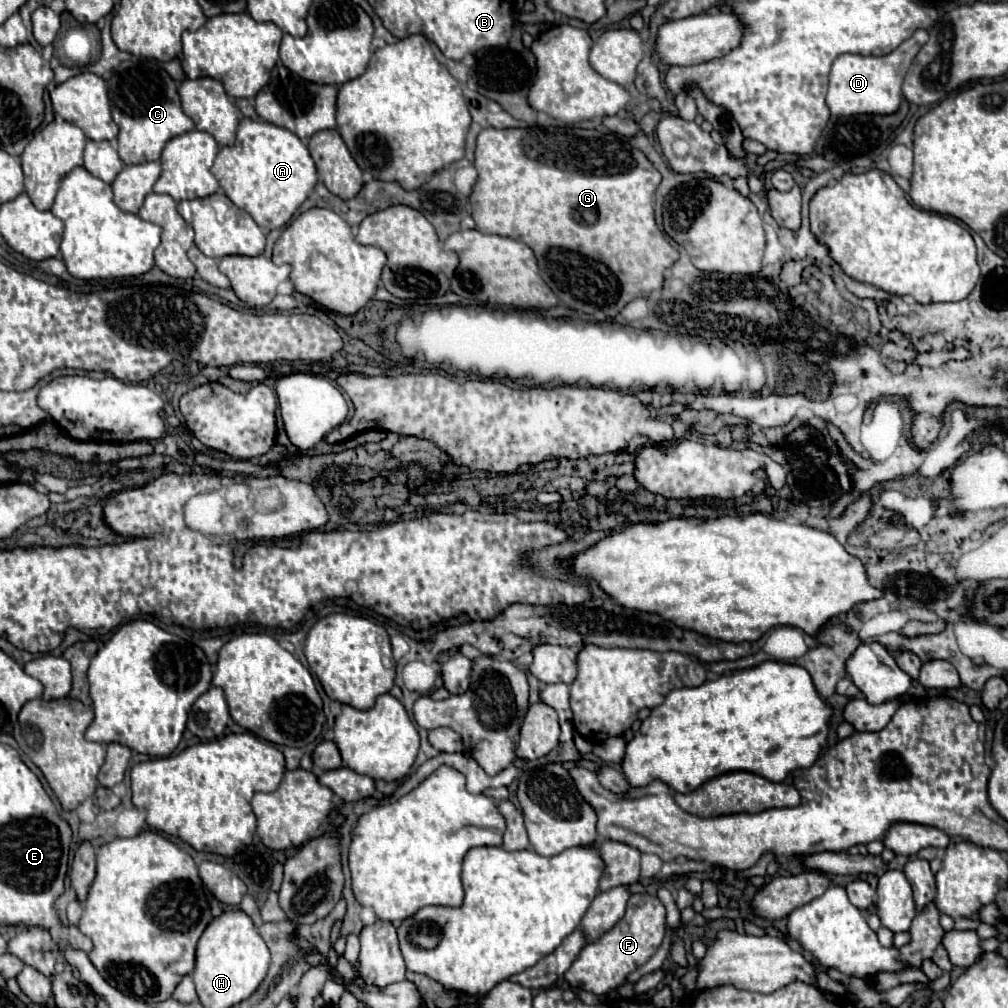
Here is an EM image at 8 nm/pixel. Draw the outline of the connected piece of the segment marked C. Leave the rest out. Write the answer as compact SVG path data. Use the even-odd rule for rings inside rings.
M130 58L122 62L108 80L112 118L120 126L118 154L124 164L142 164L158 160L164 144L194 128L194 122L184 114L174 80L158 60Z

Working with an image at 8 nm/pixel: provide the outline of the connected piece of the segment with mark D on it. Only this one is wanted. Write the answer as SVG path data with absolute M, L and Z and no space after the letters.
M916 30L904 44L884 56L860 56L860 54L840 54L830 70L830 88L826 104L834 116L852 114L894 114L902 100L902 80L922 44L928 40L926 30Z

